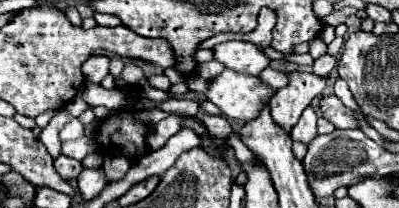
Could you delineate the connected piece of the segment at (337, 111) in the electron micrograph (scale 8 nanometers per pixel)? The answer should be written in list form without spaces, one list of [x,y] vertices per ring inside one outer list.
[[[327,95],[321,99],[321,113],[327,121],[331,121],[337,129],[355,129],[357,121],[353,111],[347,109],[337,95]]]

